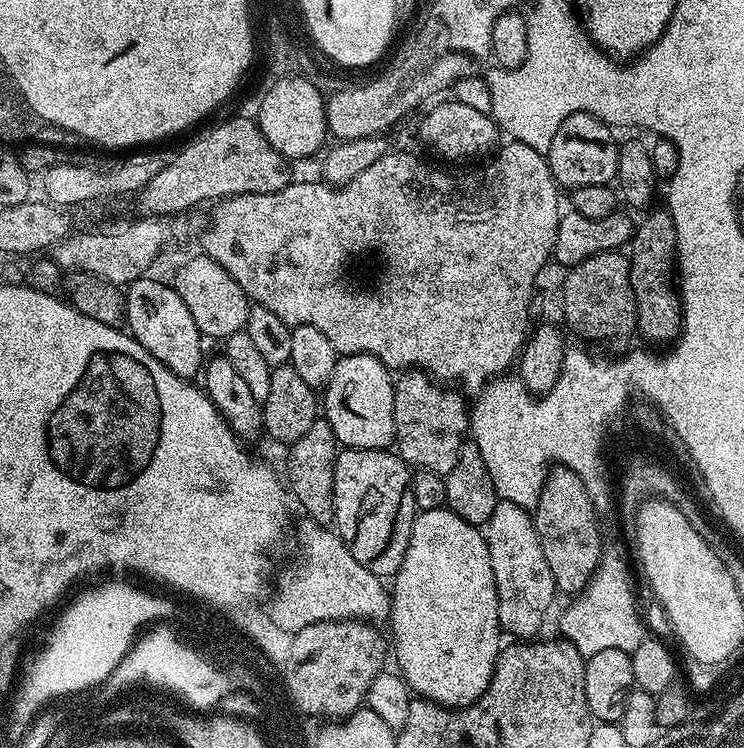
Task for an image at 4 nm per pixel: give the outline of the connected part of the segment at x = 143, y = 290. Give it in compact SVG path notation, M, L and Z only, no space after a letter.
M141 278L127 285L126 288L126 328L127 331L158 358L174 374L185 378L196 378L201 375L205 363L202 337L190 310L186 310L182 298L178 298L176 289L171 283L160 280Z

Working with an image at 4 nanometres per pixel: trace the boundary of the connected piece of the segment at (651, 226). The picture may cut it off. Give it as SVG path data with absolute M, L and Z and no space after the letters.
M653 207L641 215L645 216L638 220L632 233L630 241L630 249L632 248L632 252L630 251L630 286L634 286L636 326L639 335L644 335L648 340L668 340L667 342L672 342L680 334L682 319L676 266L676 227L674 226L674 218L668 213L667 207L655 208Z

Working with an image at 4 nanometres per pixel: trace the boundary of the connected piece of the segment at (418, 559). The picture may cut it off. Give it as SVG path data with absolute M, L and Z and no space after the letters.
M447 507L426 510L417 515L410 530L410 542L406 554L402 558L402 566L390 584L392 598L392 640L396 643L396 656L400 659L398 671L405 677L408 687L417 697L426 700L435 700L446 708L463 708L466 702L479 698L481 692L488 689L488 678L494 674L494 666L498 655L498 643L496 644L496 632L498 633L498 617L496 614L496 583L494 582L494 570L488 564L488 542L480 536L479 531L474 530L473 525L465 524L462 518L451 515Z

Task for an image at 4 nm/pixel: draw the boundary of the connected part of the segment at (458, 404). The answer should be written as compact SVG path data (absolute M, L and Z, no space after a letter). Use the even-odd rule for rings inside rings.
M408 370L395 381L395 451L405 464L416 470L447 476L458 462L458 450L470 432L470 408L455 387L445 386L419 370ZM464 403L466 403L464 405Z

